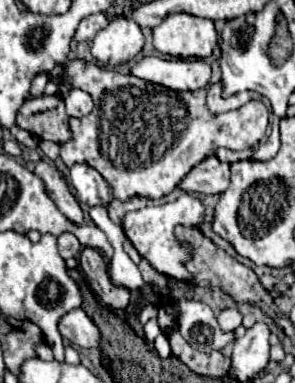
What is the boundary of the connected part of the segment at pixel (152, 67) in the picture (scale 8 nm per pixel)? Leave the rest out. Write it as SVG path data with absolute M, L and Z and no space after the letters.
M144 57L132 67L132 75L164 85L172 91L196 91L208 87L212 69L202 59L182 61L182 59Z

